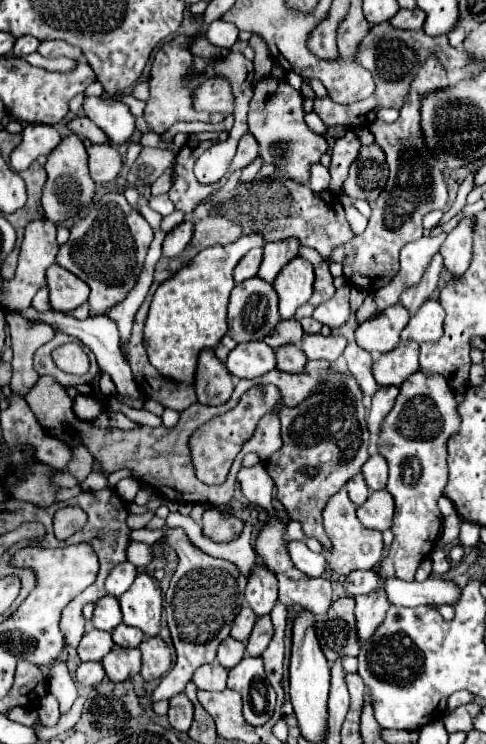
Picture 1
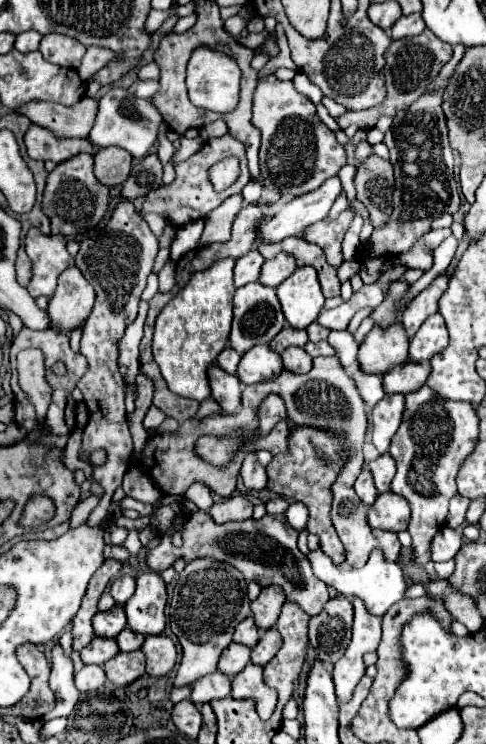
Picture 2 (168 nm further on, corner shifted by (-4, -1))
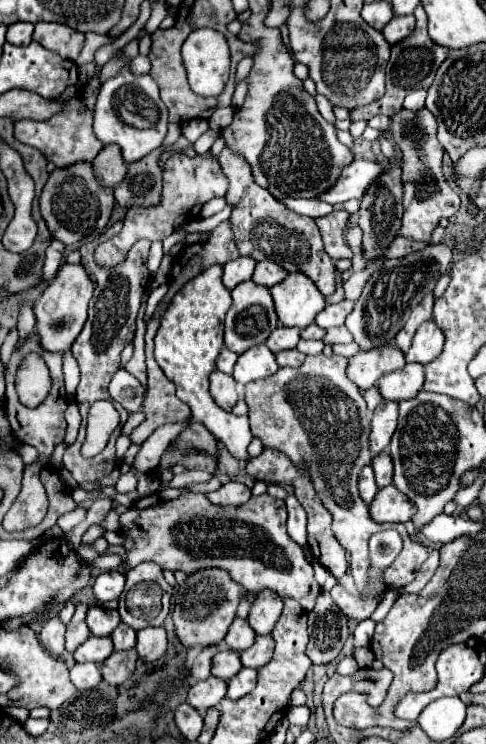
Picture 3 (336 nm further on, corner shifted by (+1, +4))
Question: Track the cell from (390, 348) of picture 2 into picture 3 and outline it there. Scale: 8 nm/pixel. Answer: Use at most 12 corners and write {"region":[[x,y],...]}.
{"region":[[397,346],[357,352],[347,376],[361,392],[381,376],[401,370]]}

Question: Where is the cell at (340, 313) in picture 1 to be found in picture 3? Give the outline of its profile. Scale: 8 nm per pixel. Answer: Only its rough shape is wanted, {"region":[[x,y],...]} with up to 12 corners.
{"region":[[353,302],[325,306],[315,324],[323,330],[341,326]]}

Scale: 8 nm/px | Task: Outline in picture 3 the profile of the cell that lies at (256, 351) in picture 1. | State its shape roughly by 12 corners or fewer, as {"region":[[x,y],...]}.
{"region":[[265,344],[237,358],[233,378],[247,384],[275,374],[275,354]]}

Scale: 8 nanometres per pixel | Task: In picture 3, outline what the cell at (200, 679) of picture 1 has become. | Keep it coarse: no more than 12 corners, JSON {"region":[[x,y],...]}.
{"region":[[215,676],[193,684],[187,702],[205,712],[227,694]]}

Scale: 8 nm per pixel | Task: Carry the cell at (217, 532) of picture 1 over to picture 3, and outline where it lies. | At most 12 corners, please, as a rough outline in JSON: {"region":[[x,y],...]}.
{"region":[[227,482],[207,498],[217,506],[241,506],[251,498],[243,482]]}

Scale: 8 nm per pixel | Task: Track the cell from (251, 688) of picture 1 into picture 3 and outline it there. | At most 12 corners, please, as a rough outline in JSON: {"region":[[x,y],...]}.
{"region":[[239,670],[227,688],[227,698],[239,700],[257,684],[257,670]]}

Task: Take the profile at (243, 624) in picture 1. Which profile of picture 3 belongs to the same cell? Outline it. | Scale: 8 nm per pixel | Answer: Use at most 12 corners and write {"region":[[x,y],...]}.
{"region":[[235,618],[227,636],[227,648],[243,652],[255,640],[253,628]]}

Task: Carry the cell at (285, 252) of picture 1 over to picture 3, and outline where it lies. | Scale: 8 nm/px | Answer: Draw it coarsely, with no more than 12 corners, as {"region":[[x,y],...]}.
{"region":[[263,260],[255,266],[253,282],[273,288],[287,272],[275,262]]}

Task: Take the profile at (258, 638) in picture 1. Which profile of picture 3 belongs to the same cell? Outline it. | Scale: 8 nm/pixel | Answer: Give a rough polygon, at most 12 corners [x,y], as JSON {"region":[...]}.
{"region":[[257,636],[241,652],[245,668],[259,670],[273,656],[273,636]]}

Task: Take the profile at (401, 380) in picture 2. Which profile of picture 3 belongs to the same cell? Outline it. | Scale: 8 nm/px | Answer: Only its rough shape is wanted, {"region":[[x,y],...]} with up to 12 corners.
{"region":[[407,364],[379,380],[385,400],[411,400],[423,386],[423,366]]}

